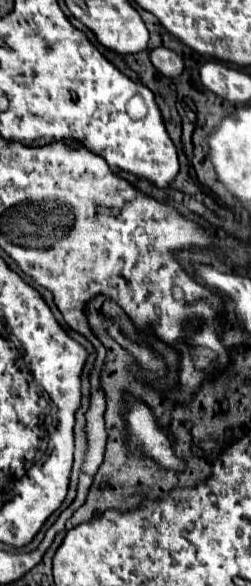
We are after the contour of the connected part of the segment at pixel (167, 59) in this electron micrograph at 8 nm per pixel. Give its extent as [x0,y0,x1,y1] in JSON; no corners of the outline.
[150,46,184,78]

